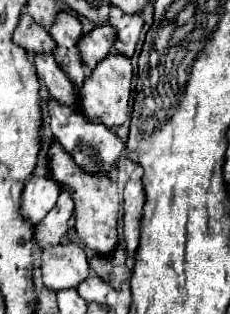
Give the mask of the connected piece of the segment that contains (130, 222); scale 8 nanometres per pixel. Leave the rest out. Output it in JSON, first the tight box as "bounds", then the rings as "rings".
{"bounds":[124,181,144,257],"rings":[[[128,181],[124,189],[124,241],[126,241],[126,255],[132,257],[138,247],[138,217],[142,213],[144,193],[140,181]]]}

